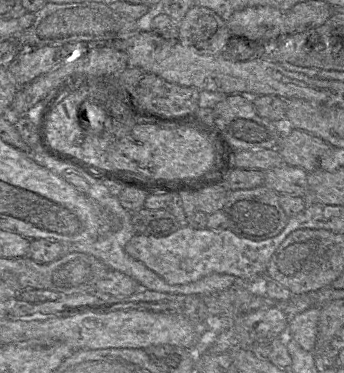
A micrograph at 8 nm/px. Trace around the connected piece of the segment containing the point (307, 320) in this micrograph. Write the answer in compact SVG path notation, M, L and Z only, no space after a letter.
M309 308L295 315L282 334L283 339L295 341L303 350L313 352L319 325L321 308Z

